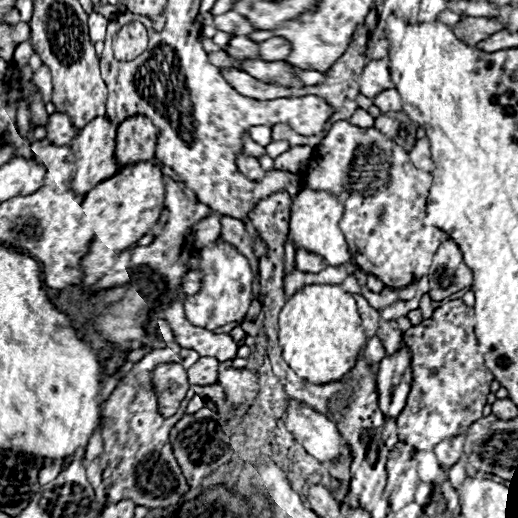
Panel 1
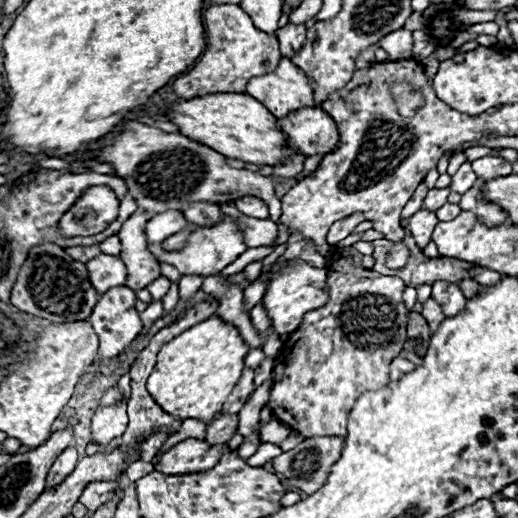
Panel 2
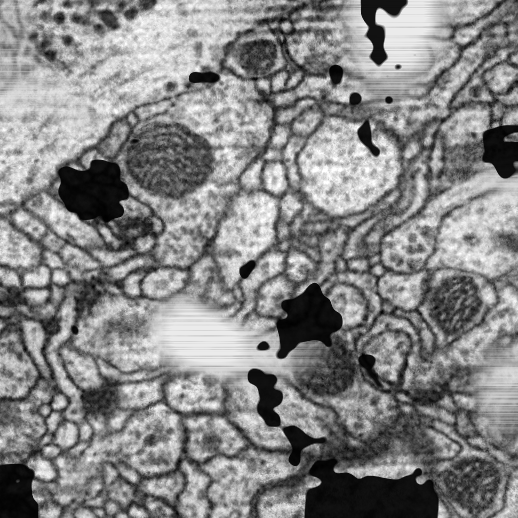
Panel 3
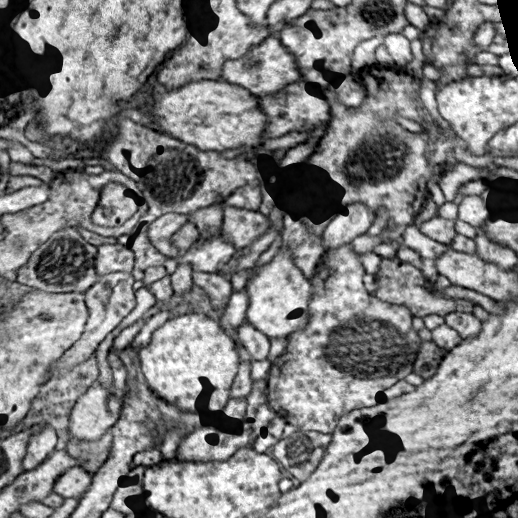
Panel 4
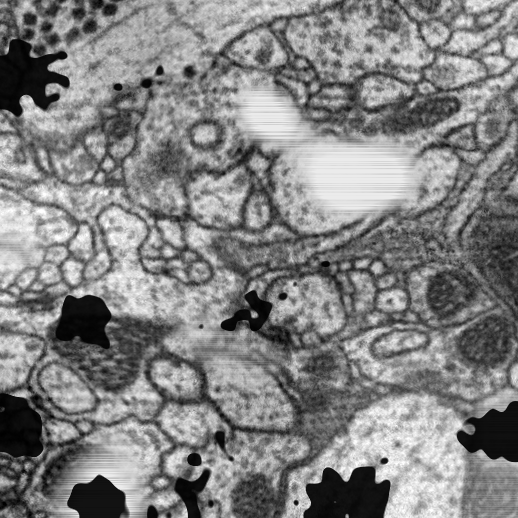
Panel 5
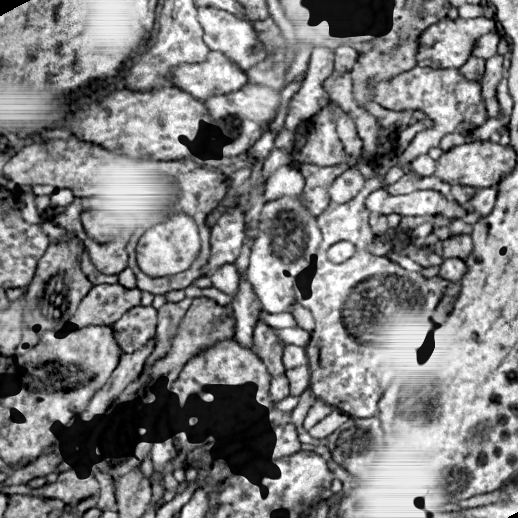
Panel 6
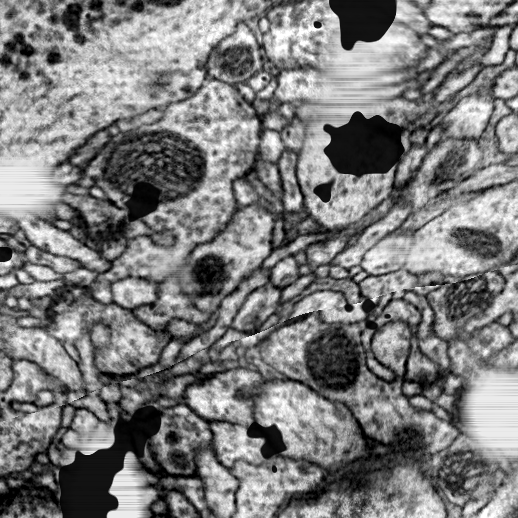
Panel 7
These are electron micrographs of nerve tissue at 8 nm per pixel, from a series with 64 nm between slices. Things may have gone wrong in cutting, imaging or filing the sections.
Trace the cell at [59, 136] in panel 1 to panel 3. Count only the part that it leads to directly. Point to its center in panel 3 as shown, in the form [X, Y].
[168, 488]

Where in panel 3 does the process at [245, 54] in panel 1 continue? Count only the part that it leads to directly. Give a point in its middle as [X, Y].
[79, 258]

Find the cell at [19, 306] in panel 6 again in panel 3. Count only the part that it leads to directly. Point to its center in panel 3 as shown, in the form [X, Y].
[424, 380]

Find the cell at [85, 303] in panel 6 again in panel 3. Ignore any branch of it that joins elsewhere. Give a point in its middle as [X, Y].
[407, 292]

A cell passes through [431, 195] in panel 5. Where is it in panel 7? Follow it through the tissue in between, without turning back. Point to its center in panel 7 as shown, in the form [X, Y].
[469, 119]

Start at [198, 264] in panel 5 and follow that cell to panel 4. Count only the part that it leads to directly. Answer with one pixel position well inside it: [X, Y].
[351, 221]

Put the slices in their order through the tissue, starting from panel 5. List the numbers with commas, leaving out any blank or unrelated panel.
5, 1, 2, 4, 3, 7, 6

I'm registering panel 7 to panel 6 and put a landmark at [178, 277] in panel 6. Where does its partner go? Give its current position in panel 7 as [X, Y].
[322, 285]

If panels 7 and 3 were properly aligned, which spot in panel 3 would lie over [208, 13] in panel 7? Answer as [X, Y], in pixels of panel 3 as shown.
[223, 4]

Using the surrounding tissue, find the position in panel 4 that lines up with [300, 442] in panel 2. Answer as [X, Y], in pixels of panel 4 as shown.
[293, 433]

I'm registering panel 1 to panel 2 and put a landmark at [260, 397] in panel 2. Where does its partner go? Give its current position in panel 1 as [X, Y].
[378, 291]

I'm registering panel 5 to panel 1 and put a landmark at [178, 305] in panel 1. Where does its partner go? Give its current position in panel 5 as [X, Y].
[329, 338]

